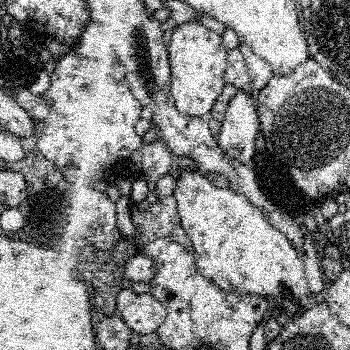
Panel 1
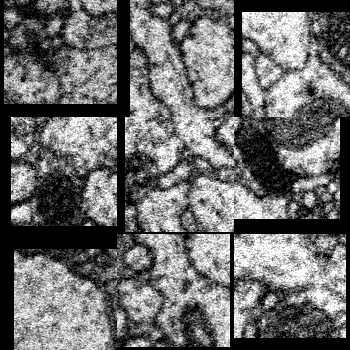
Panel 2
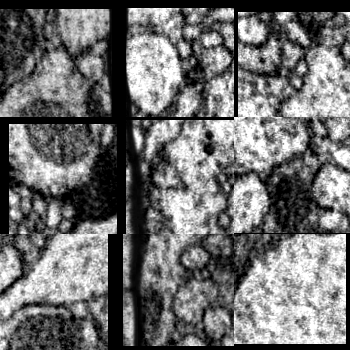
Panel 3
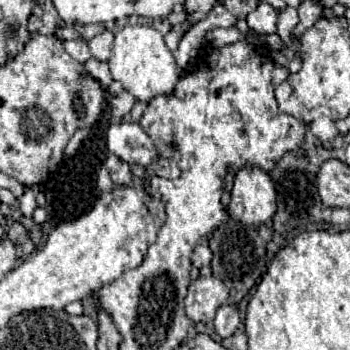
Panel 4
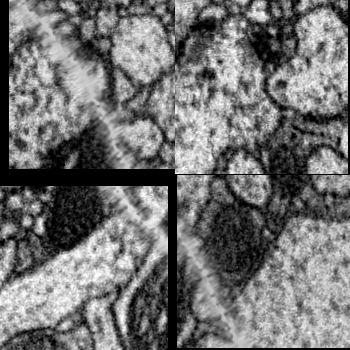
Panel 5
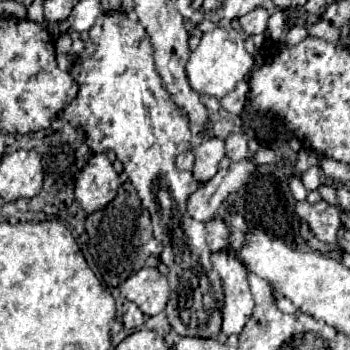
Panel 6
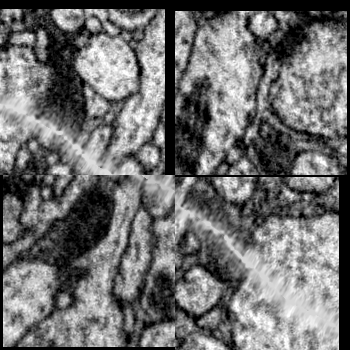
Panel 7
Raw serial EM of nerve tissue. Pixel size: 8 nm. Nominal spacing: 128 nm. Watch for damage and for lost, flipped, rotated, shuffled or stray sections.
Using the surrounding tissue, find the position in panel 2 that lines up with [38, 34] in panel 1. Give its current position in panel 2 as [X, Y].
[41, 26]

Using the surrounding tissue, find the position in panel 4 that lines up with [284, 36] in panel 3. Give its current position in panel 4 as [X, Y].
[292, 24]

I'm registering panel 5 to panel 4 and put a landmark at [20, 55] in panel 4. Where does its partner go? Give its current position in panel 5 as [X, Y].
[34, 55]

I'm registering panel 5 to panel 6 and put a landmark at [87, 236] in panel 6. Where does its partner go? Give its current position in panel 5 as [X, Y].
[259, 227]

